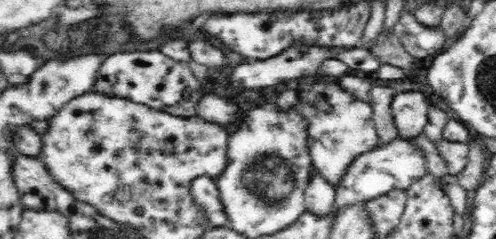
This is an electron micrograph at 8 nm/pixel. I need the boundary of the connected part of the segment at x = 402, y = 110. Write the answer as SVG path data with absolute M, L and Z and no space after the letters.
M414 89L400 93L393 99L392 115L399 139L413 142L423 135L429 123L430 105L427 97Z

